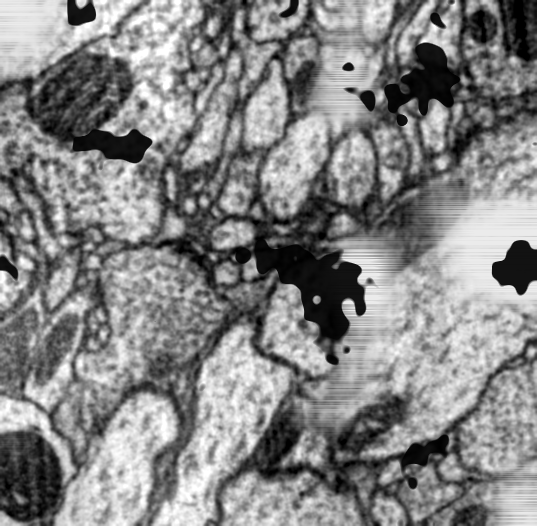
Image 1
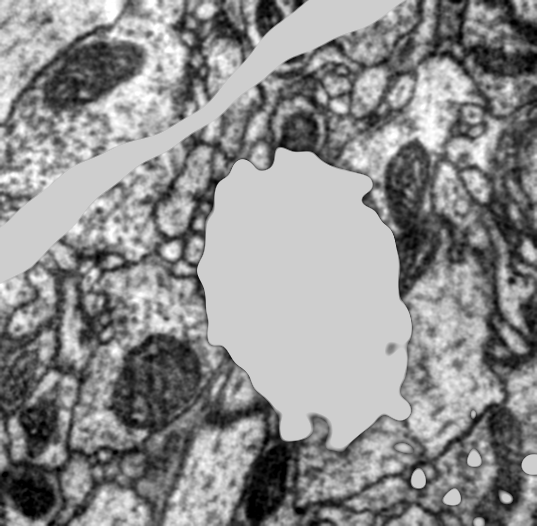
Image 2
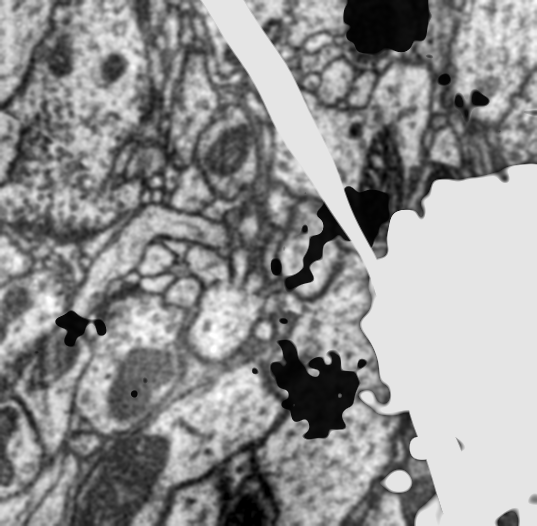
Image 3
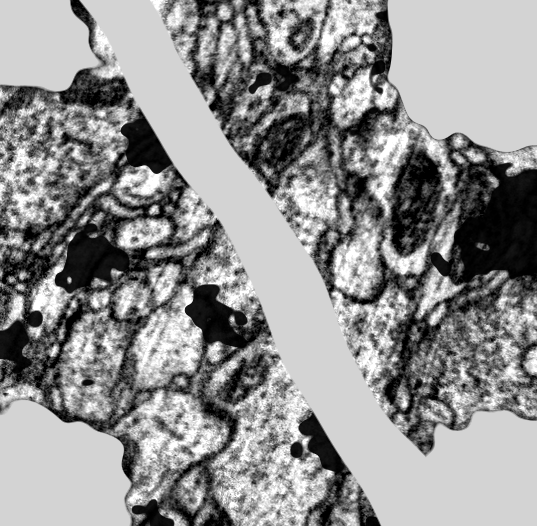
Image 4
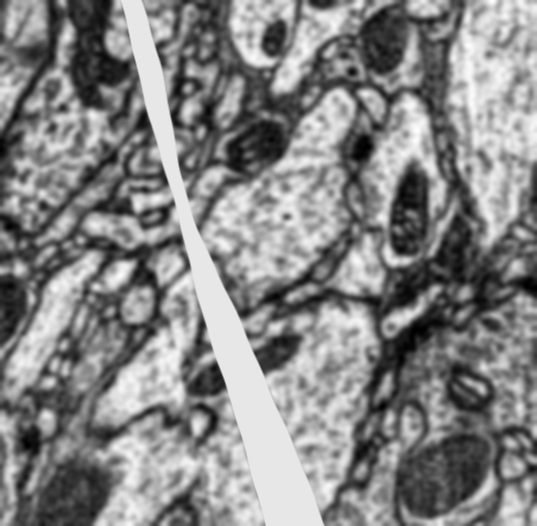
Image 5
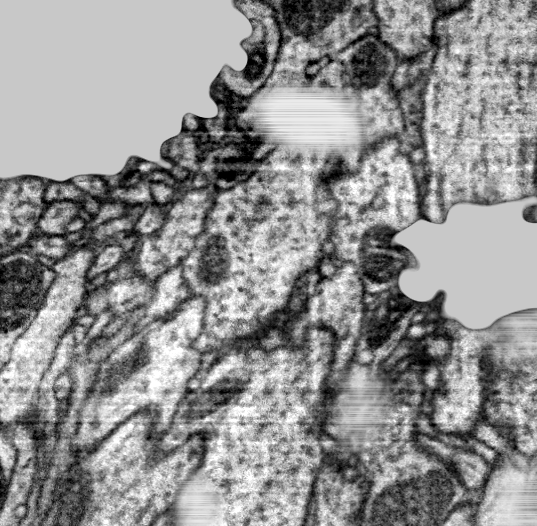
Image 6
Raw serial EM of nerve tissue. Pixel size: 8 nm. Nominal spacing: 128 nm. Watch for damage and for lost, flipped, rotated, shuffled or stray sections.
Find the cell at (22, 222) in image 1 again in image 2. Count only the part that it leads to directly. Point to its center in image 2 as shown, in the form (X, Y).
(24, 322)

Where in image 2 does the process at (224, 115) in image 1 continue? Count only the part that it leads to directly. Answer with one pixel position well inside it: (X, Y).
(173, 216)

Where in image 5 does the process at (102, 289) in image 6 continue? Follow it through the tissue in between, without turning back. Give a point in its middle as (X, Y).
(137, 307)

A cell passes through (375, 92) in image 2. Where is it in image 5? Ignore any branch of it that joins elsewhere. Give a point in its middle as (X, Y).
(273, 226)

